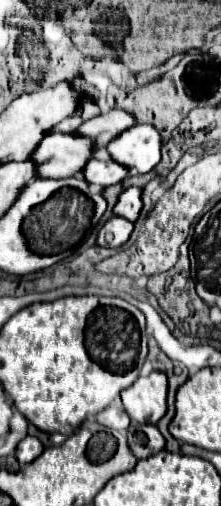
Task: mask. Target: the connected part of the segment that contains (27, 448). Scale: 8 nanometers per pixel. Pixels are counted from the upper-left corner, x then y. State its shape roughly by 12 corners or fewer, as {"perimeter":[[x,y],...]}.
{"perimeter":[[26,436],[18,448],[20,464],[30,464],[42,454],[42,444],[34,436]]}

